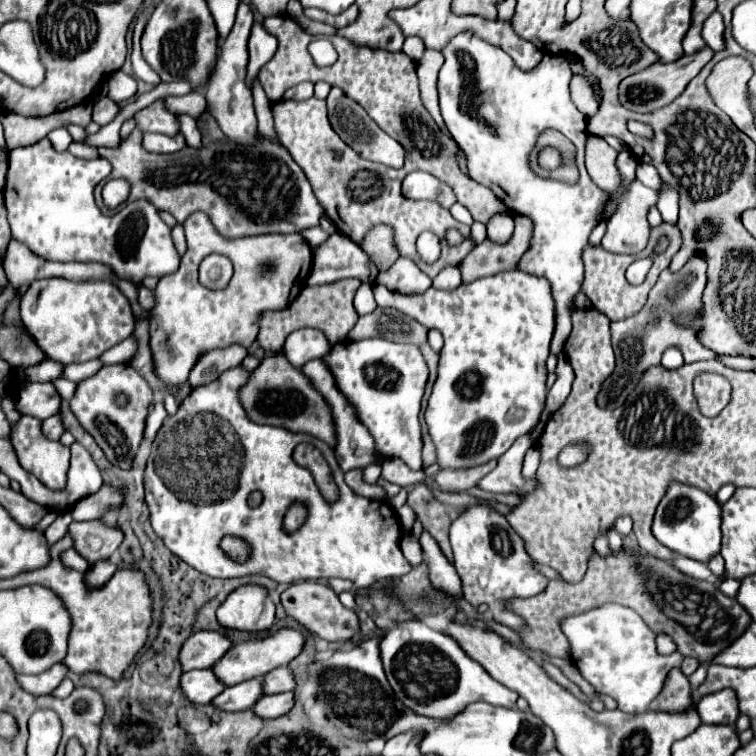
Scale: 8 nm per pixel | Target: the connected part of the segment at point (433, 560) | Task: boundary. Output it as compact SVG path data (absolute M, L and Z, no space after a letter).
M423 530L419 542L423 546L423 554L425 554L427 564L429 564L431 584L435 588L451 594L451 596L459 596L461 594L461 580L459 580L455 568L449 564L449 560L439 550L437 542L433 540L433 536L427 530Z

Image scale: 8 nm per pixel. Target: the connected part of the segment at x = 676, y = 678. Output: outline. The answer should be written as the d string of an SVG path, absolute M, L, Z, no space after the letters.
M679 668L671 670L663 692L653 700L649 708L655 712L687 712L689 708L693 708L691 684Z

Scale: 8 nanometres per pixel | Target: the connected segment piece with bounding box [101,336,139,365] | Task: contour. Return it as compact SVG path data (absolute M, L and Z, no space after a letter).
M129 336L125 342L119 342L117 346L109 348L109 350L101 356L101 360L108 365L125 364L128 363L135 354L137 354L137 348L139 348L137 338L135 338L135 336Z

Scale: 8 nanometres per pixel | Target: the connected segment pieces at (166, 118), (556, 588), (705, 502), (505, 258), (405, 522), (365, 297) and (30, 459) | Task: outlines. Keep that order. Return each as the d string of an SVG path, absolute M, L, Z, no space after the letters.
M158 99L137 112L134 119L141 132L159 132L159 134L173 136L180 131L176 116L167 110L163 99Z
M623 548L609 556L599 556L593 552L587 574L579 584L551 580L545 592L525 600L513 600L511 608L525 620L525 626L517 630L521 640L525 640L525 648L533 648L535 652L545 652L549 656L569 658L569 640L561 632L559 620L569 614L591 610L605 602L617 602L633 608L655 634L671 634L677 650L683 656L697 658L699 662L711 660L711 656L717 654L721 646L727 648L751 624L751 618L741 608L741 604L737 604L735 598L725 596L715 582L693 580L683 572L677 572L677 568L665 560L645 552L625 552Z
M669 484L655 512L653 536L681 556L709 562L709 558L721 548L721 506L717 498L687 484Z
M515 216L515 234L513 238L499 246L491 240L475 246L473 252L459 264L463 282L473 282L483 276L493 276L503 270L515 270L519 266L525 248L529 248L529 236L533 232L533 222L527 216Z
M405 504L405 506L401 506L401 508L397 510L397 514L399 514L399 522L401 522L401 526L409 532L411 526L413 526L413 520L415 520L415 512L413 512L413 508Z
M365 282L365 284L361 284L361 288L359 288L357 294L355 294L353 304L355 304L355 310L357 310L359 316L369 314L371 310L377 308L375 298L373 298L373 290L371 290L371 288L373 288L373 282Z
M23 414L21 420L17 420L17 424L11 424L13 428L13 448L17 452L17 458L19 458L19 464L35 474L47 488L51 490L59 490L65 486L67 482L67 470L69 470L69 458L71 458L71 452L67 446L63 446L61 442L55 442L55 440L49 440L43 436L41 432L41 420L33 418L33 416L27 416Z

